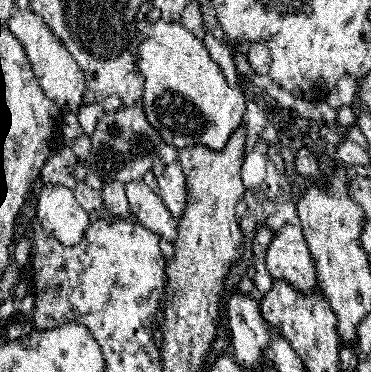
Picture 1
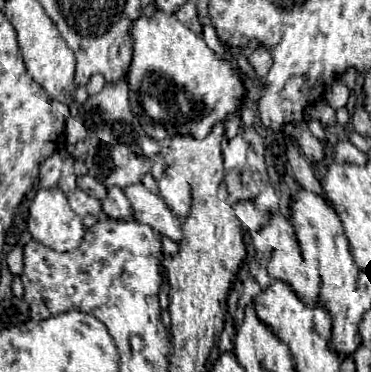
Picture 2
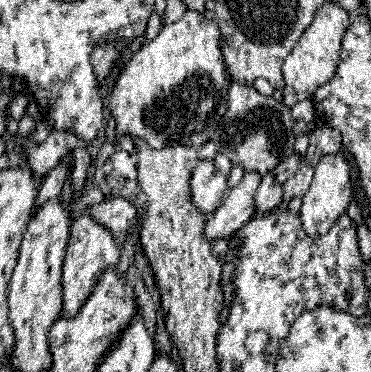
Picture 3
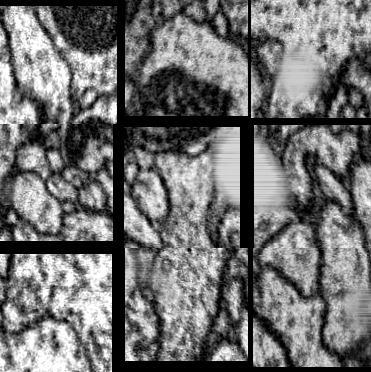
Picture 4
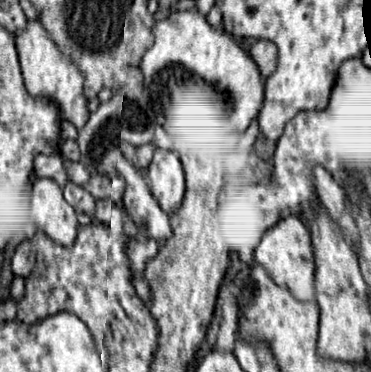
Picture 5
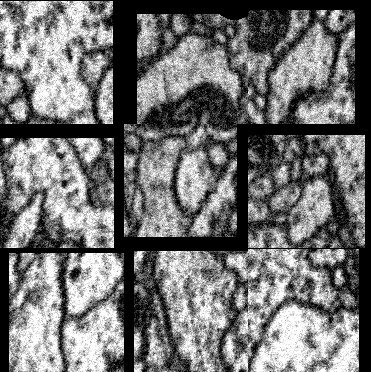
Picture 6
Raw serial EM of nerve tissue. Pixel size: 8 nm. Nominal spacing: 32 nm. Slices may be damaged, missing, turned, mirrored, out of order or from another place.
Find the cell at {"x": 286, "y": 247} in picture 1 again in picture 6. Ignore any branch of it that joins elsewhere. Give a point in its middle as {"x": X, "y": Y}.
{"x": 90, "y": 270}

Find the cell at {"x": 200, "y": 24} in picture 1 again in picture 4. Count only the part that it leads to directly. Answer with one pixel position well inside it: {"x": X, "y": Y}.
{"x": 196, "y": 10}

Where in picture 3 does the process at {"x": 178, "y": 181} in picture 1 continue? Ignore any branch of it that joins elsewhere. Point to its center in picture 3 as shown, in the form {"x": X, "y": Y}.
{"x": 209, "y": 185}

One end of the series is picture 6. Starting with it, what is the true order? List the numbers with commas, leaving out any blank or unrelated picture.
6, 5, 4, 3, 2, 1

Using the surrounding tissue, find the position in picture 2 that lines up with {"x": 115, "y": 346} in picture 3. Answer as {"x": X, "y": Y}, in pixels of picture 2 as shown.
{"x": 272, "y": 341}

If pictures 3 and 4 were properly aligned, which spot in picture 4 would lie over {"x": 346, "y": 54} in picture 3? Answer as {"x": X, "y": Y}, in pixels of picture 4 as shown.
{"x": 3, "y": 55}

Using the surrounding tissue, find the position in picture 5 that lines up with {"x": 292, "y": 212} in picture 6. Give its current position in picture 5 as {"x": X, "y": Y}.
{"x": 71, "y": 211}

